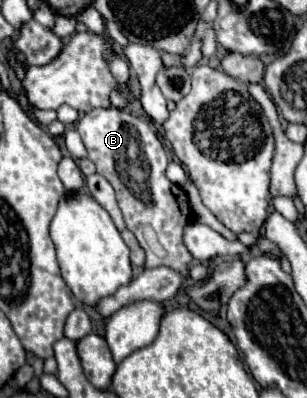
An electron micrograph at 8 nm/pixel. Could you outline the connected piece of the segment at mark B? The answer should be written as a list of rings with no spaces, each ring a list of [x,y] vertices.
[[[94,108],[86,112],[76,124],[82,142],[88,148],[88,158],[96,164],[96,172],[104,176],[116,190],[126,228],[136,236],[146,252],[146,268],[166,266],[180,276],[190,276],[190,262],[194,260],[184,246],[184,228],[196,220],[190,198],[178,184],[166,178],[168,154],[158,140],[152,122],[128,114],[120,108]]]

